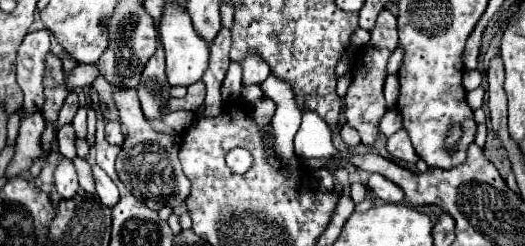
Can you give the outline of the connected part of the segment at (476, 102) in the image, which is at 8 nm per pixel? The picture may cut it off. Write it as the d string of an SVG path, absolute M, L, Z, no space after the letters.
M482 87L467 92L466 101L472 110L477 110L482 107L484 102L484 93L485 91Z

